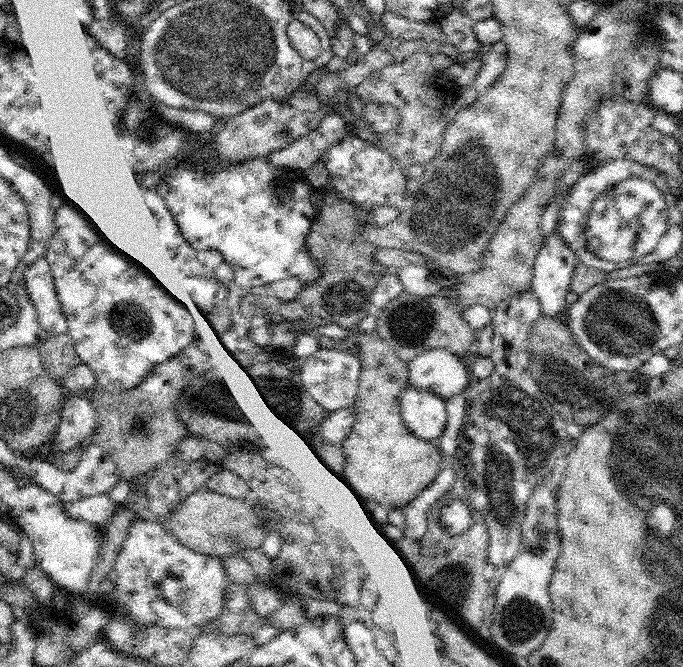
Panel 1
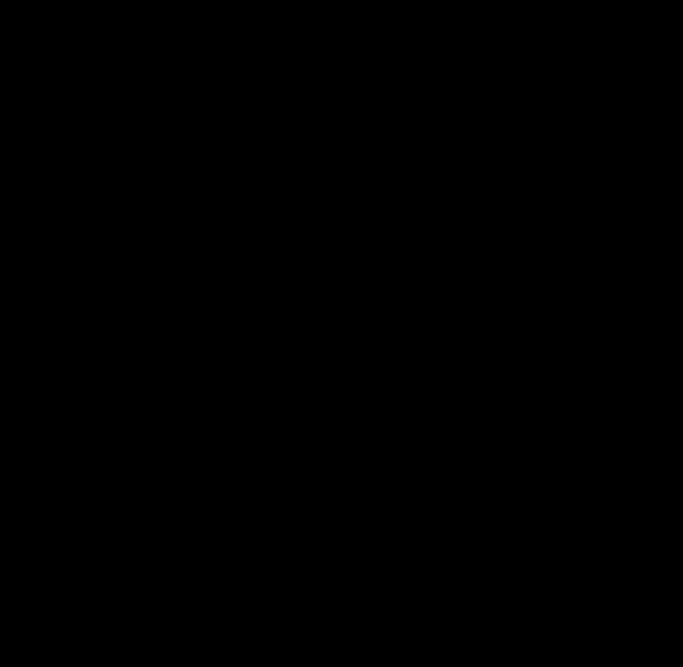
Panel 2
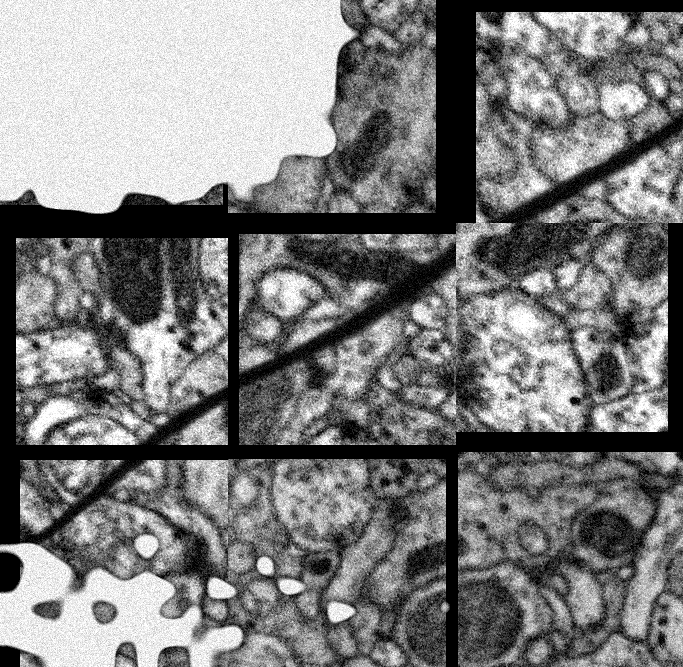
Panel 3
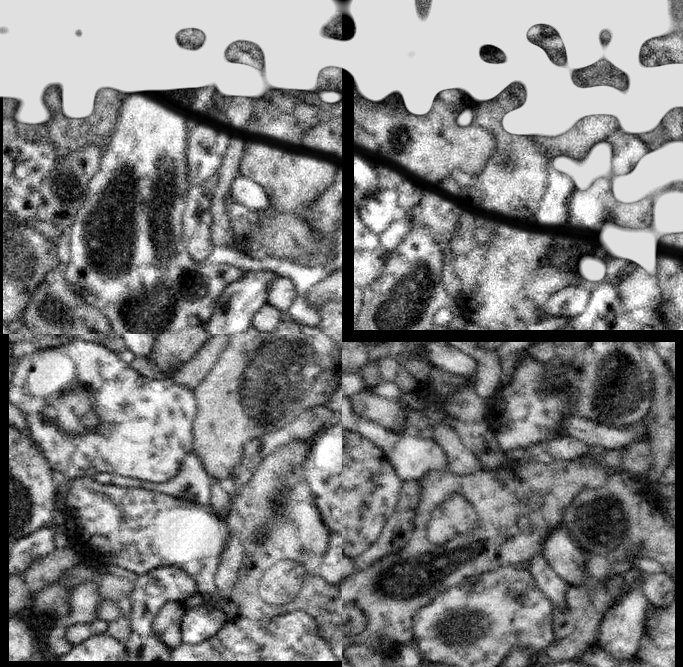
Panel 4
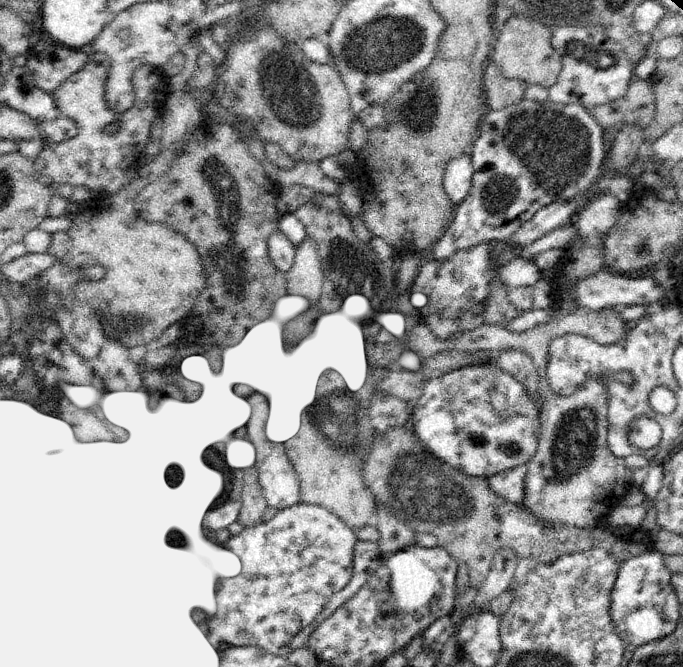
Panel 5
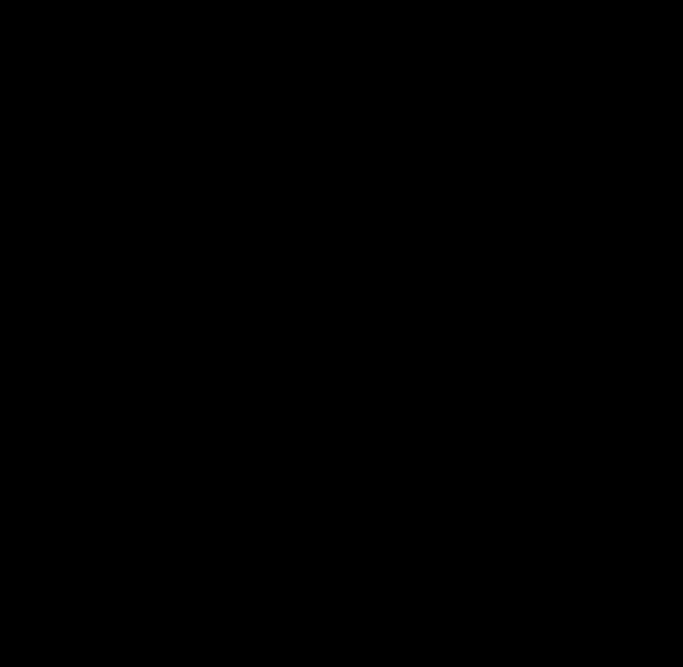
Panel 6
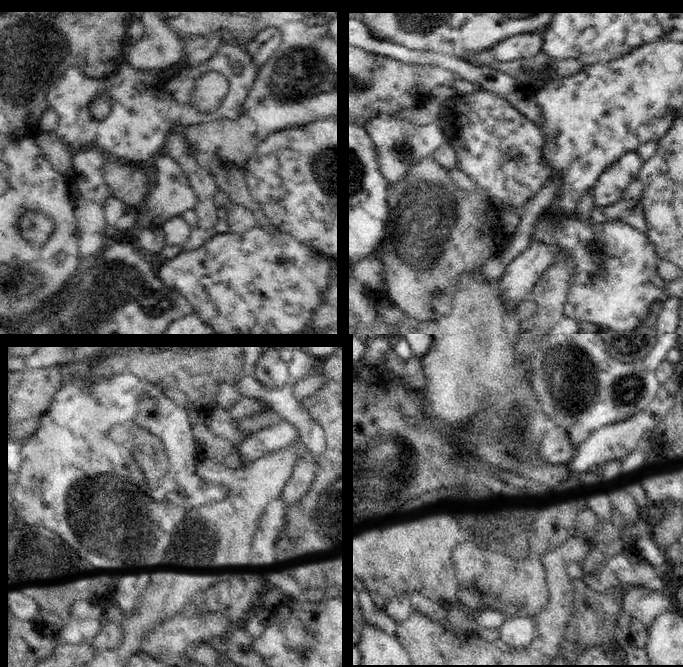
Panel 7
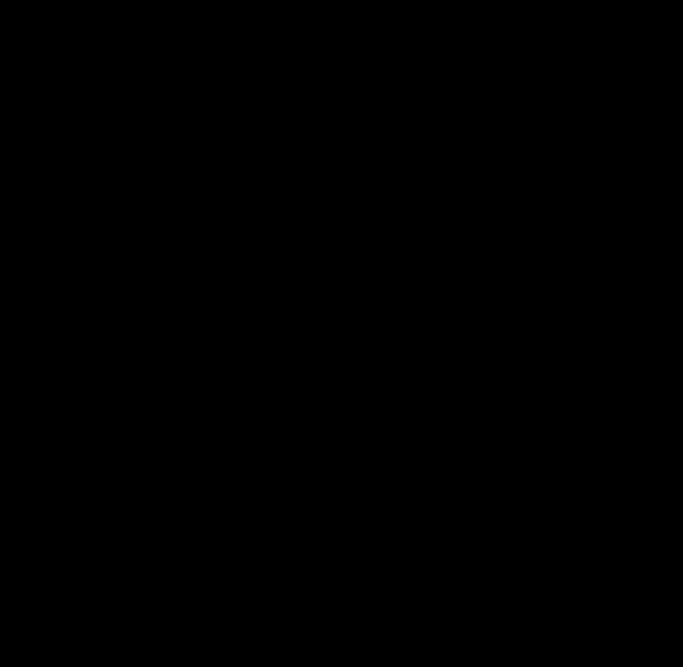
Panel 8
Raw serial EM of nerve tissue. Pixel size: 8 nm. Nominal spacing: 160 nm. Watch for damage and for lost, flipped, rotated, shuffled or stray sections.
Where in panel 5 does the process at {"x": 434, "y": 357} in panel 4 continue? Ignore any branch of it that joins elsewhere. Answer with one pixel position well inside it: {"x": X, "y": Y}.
{"x": 525, "y": 156}

